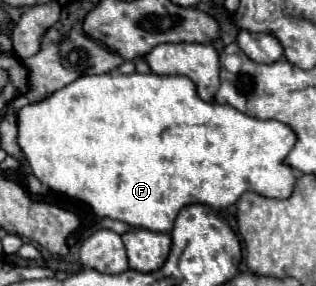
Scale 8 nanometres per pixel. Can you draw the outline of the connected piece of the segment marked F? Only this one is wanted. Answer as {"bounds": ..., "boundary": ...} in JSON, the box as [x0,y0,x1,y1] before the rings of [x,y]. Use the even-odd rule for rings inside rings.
{"bounds":[19,73,297,233],"boundary":[[[133,73],[133,75],[83,75],[77,81],[69,83],[65,89],[53,93],[49,99],[35,103],[35,105],[27,105],[19,111],[19,145],[27,157],[27,163],[31,165],[35,177],[43,183],[47,183],[53,191],[65,193],[69,197],[81,199],[87,205],[91,205],[93,213],[97,217],[109,217],[109,219],[119,219],[125,221],[133,227],[143,227],[143,229],[151,229],[151,231],[161,231],[167,233],[173,229],[175,217],[177,213],[191,203],[201,203],[201,205],[209,205],[213,211],[221,211],[227,209],[229,205],[233,205],[245,191],[253,191],[257,195],[263,197],[271,197],[271,199],[289,199],[293,195],[293,189],[297,185],[297,177],[295,177],[295,169],[285,165],[285,157],[289,155],[289,151],[293,149],[297,135],[295,131],[281,123],[281,121],[263,121],[257,117],[249,117],[237,109],[233,109],[231,105],[219,105],[219,103],[207,103],[197,95],[197,87],[189,77],[181,77],[181,75],[143,75],[143,73]]]}

